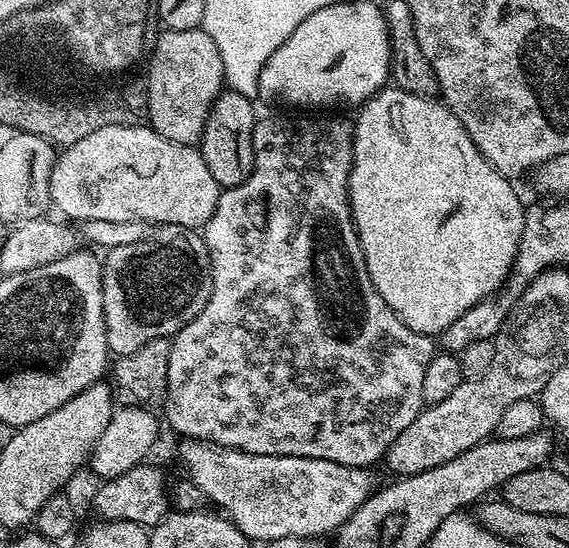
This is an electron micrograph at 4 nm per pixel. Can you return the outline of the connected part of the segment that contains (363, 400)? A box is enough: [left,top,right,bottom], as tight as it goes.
[164,116,436,468]

